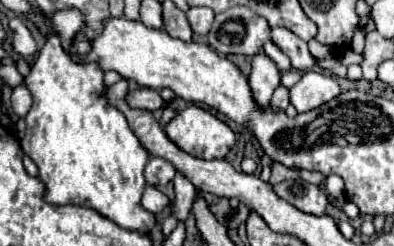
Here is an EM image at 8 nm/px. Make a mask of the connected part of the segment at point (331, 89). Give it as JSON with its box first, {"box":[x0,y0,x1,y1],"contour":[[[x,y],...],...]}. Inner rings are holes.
{"box":[290,72,342,112],"contour":[[[306,72],[302,80],[290,88],[290,102],[298,112],[308,112],[336,98],[340,92],[342,88],[332,74]]]}

